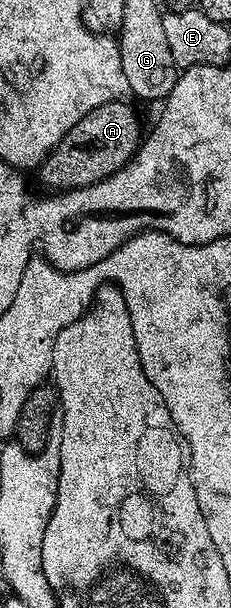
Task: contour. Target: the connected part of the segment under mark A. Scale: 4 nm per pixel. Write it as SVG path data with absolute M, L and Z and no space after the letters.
M124 99L109 100L103 106L91 110L48 152L44 153L41 164L41 180L46 189L60 194L71 188L86 188L129 163L129 159L137 153L143 139L143 128L137 121L137 112L125 105Z

